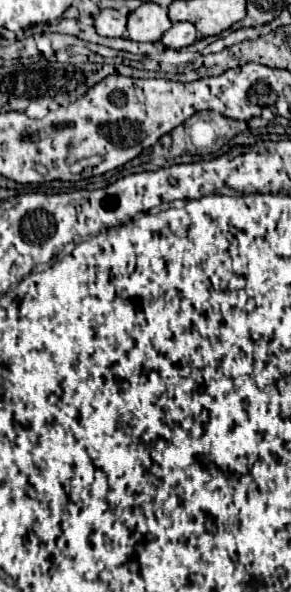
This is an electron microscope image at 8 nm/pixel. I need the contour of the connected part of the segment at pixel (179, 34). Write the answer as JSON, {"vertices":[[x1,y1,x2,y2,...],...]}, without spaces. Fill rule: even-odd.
{"vertices":[[174,23,172,29,168,29,166,35,162,37,162,43,170,49,182,49,196,43,196,39,198,39,198,31,192,23]]}

